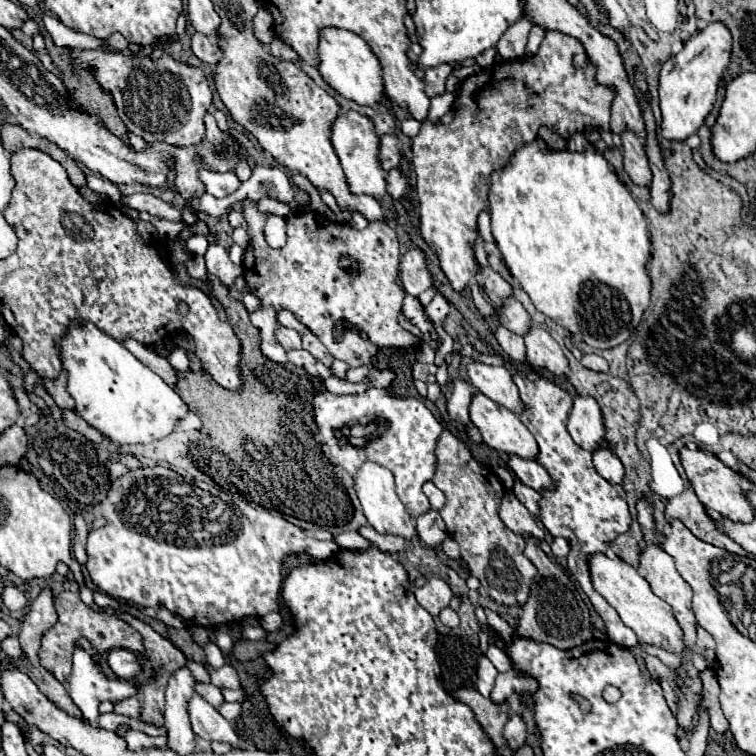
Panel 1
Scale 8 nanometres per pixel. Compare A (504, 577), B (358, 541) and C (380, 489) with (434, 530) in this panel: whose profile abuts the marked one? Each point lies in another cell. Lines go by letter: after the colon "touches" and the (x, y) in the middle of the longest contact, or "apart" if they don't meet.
A: touches (444, 523)
B: apart
C: touches (415, 527)

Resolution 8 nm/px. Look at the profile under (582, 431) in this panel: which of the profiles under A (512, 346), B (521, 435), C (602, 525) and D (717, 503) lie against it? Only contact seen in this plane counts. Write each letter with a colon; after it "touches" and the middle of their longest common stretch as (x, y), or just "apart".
A: apart
B: apart
C: touches (570, 433)
D: apart

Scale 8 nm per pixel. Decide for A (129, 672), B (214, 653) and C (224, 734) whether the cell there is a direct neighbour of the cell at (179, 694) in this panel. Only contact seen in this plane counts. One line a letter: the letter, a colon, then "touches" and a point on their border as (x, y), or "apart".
A: apart
B: apart
C: touches (189, 716)

